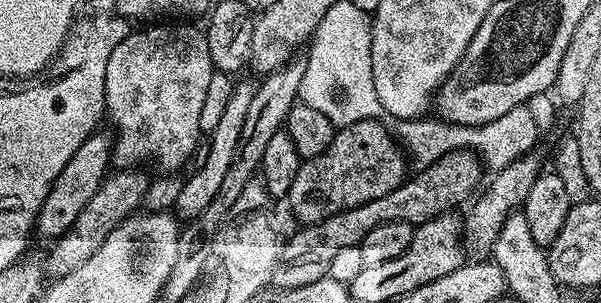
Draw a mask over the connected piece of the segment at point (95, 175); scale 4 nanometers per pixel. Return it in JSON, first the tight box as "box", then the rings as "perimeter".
{"box":[34,131,114,238],"perimeter":[[[93,131],[91,136],[86,136],[81,144],[74,150],[74,158],[66,162],[66,166],[60,168],[58,178],[50,186],[50,194],[44,195],[44,201],[40,207],[40,213],[36,216],[34,225],[44,236],[57,238],[70,230],[78,214],[86,207],[86,202],[97,193],[105,177],[109,175],[112,164],[112,145],[114,136],[111,131]]]}

